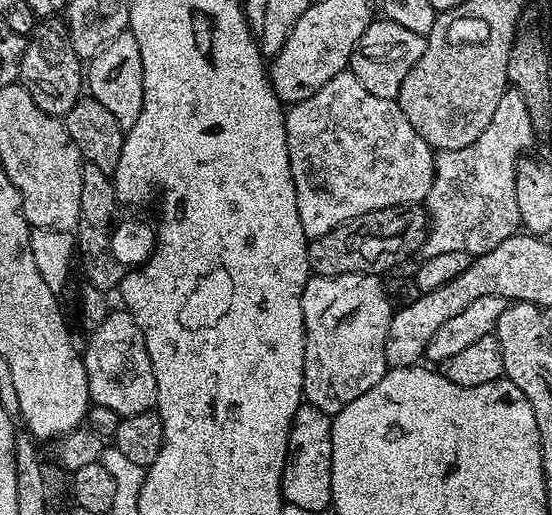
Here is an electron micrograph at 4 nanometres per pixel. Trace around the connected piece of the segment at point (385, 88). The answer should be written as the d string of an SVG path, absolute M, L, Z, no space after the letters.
M386 19L372 20L365 35L357 39L349 72L357 75L357 79L361 79L361 83L372 95L394 101L401 91L401 83L405 83L405 75L409 75L421 55L425 55L426 42L427 38L417 35L417 31L409 31Z

